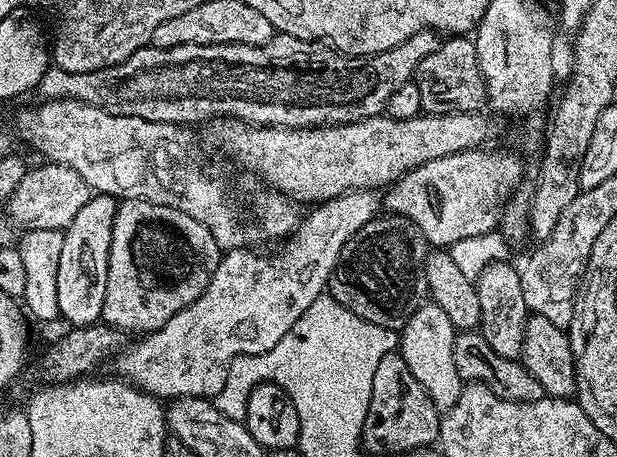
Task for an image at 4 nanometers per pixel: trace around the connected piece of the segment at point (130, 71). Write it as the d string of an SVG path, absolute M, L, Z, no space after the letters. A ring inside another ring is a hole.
M425 28L416 34L412 34L412 38L400 42L400 46L396 46L392 50L384 50L380 54L372 54L371 56L345 56L342 52L337 52L335 48L321 42L301 40L295 36L283 36L281 34L274 35L269 42L262 46L248 46L247 44L185 44L184 46L172 46L171 48L147 46L136 50L136 54L132 54L124 62L120 62L116 66L108 66L104 70L72 74L68 70L60 70L51 66L42 75L42 81L38 84L36 92L37 95L40 94L39 97L47 100L83 100L89 104L105 106L112 114L139 116L152 122L180 124L183 126L193 125L193 120L202 120L205 116L234 116L230 118L243 124L256 124L268 128L322 128L326 124L355 124L364 118L383 115L386 111L386 103L392 94L395 94L396 90L400 90L405 83L413 81L414 71L417 70L420 61L428 58L428 54L432 54L432 50L436 50L439 43L439 33Z

